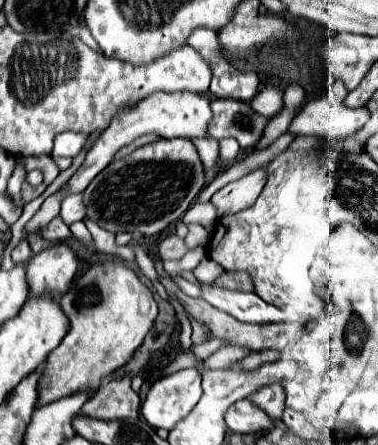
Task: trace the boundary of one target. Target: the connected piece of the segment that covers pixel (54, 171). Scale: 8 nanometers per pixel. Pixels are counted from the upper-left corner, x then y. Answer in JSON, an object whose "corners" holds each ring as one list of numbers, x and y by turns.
{"corners":[[43,156,43,158,45,158,45,160,43,160,43,162,45,162,45,164,43,164,43,166,45,166,45,170,43,170,43,174,45,174,45,184,49,186,49,184,59,176,59,168,57,168,57,164,53,162,51,156]]}

